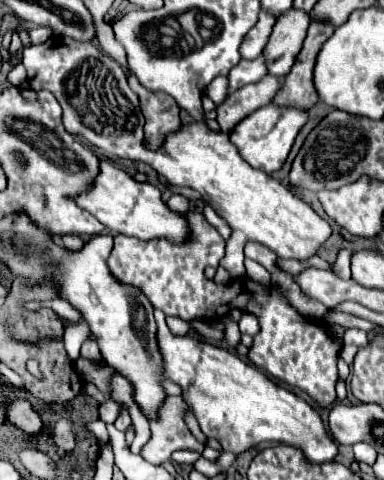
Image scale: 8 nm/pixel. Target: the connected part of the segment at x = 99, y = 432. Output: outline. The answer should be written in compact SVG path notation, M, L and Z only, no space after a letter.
M97 420L87 424L88 430L96 437L100 444L106 444L109 441L107 424Z

